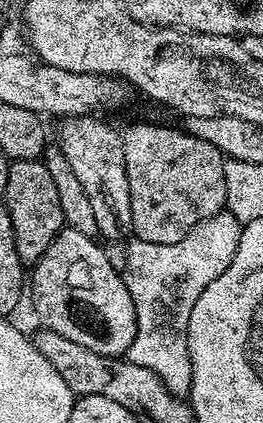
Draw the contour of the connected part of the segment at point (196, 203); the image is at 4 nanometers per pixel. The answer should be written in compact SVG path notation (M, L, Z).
M134 124L122 132L122 149L132 198L130 227L137 239L153 244L180 242L192 226L225 209L224 157L212 142L204 142L185 130Z

